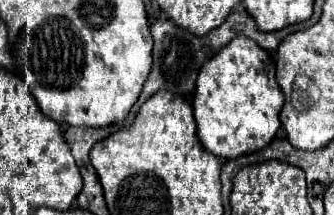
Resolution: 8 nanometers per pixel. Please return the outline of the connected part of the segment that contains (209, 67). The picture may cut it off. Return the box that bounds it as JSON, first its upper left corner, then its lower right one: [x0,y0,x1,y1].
[193,37,283,159]

